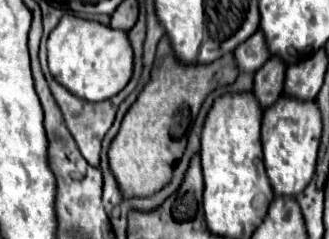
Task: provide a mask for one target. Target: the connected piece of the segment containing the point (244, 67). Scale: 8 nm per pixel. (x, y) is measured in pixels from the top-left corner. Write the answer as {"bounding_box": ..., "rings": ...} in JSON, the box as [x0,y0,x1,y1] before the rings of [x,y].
{"bounding_box":[234,29,270,73],"rings":[[[258,29],[244,43],[240,43],[234,49],[234,57],[236,57],[240,71],[252,71],[252,73],[258,71],[270,57],[270,51],[268,51],[266,39],[264,39],[264,31]]]}

